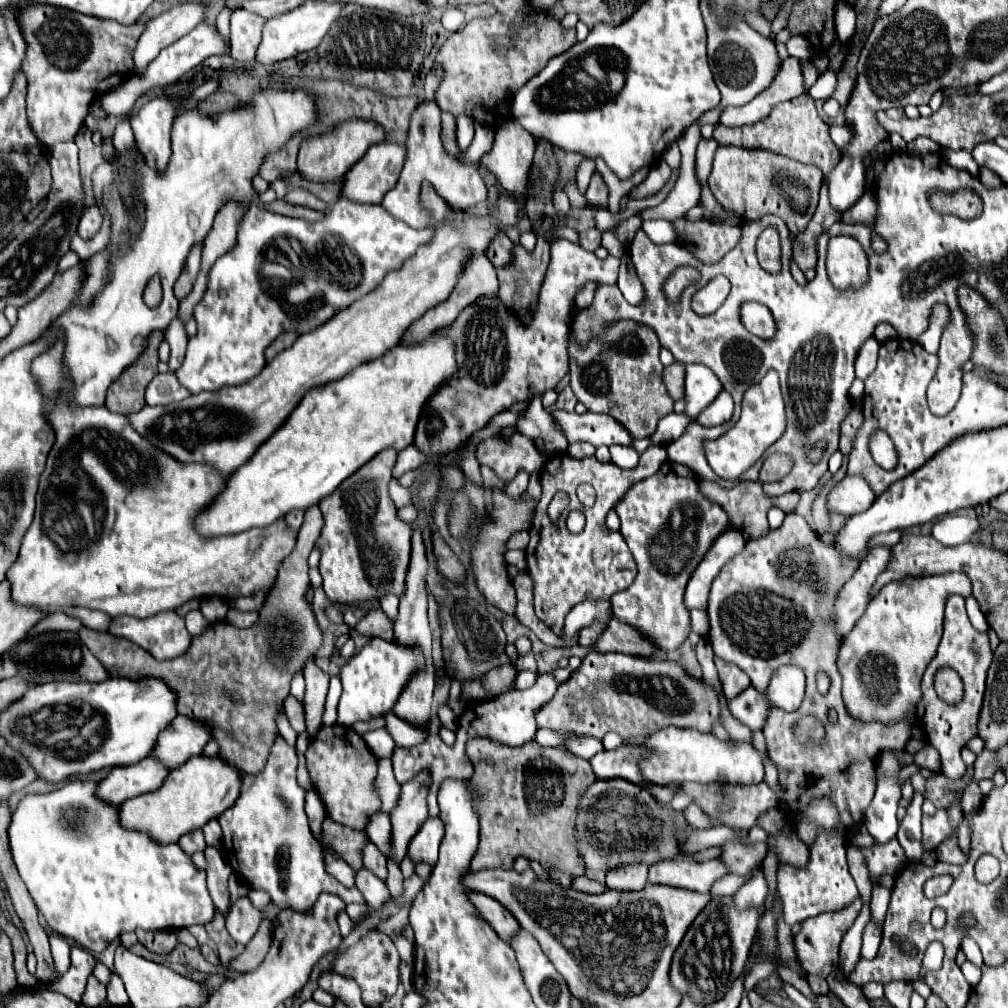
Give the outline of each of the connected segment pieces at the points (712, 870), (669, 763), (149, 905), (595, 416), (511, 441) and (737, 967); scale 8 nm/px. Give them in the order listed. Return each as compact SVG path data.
M681 857L673 861L655 863L649 869L649 883L681 887L697 893L709 893L713 881L717 881L723 875L725 867L717 859L711 859L707 863L695 863L689 857Z
M661 729L645 743L647 757L641 761L643 777L655 785L669 785L679 781L695 783L735 783L756 785L764 780L761 758L753 758L753 745L739 741L719 741L715 735L701 733L697 729Z
M71 781L65 783L61 789L47 793L47 795L27 795L19 801L19 807L13 811L11 817L11 827L9 827L9 845L11 845L11 853L15 859L15 865L19 869L19 875L23 879L23 883L27 885L33 901L37 903L37 907L41 909L41 913L45 915L49 927L53 927L55 931L59 931L65 937L75 939L81 947L89 949L91 953L101 953L115 937L119 937L125 931L135 931L145 929L145 931L165 931L165 929L185 929L191 925L205 925L213 919L213 901L211 895L207 891L205 885L205 871L197 869L191 861L191 857L177 845L157 845L151 839L147 839L143 833L137 831L127 831L119 825L117 821L117 809L109 807L109 805L101 805L101 801L97 801L97 797L93 797L93 789L97 783L93 781Z
M553 411L551 413L555 423L561 427L563 435L569 443L575 441L589 441L591 445L631 445L633 437L625 431L621 423L617 423L609 415L601 413L567 413L567 411Z
M513 433L513 437L495 435L485 439L477 447L477 459L481 465L489 465L505 485L509 485L519 471L533 473L543 467L543 455L533 441L521 433Z
M713 897L691 923L673 955L669 971L671 987L681 995L689 995L697 1005L711 1005L723 999L737 977L743 973L745 961L749 957L749 947L755 941L761 913L763 909L733 909L731 897Z

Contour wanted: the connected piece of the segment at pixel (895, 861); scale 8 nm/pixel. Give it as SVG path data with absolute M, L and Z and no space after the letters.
M897 839L885 843L885 845L879 845L879 847L859 848L859 850L867 861L869 879L873 885L879 883L881 875L895 877L909 863L907 855Z

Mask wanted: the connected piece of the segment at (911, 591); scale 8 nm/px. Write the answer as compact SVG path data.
M945 573L945 575L925 575L905 581L893 581L879 589L871 599L863 617L855 623L849 637L843 639L837 653L837 669L843 679L843 701L851 717L869 723L895 723L907 717L915 717L917 703L921 699L921 677L937 651L941 629L943 629L943 603L947 595L973 595L971 579L965 573Z

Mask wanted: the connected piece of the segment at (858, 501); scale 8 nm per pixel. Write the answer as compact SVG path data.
M845 477L827 495L827 507L831 513L855 515L869 509L875 501L875 493L869 489L863 477Z

